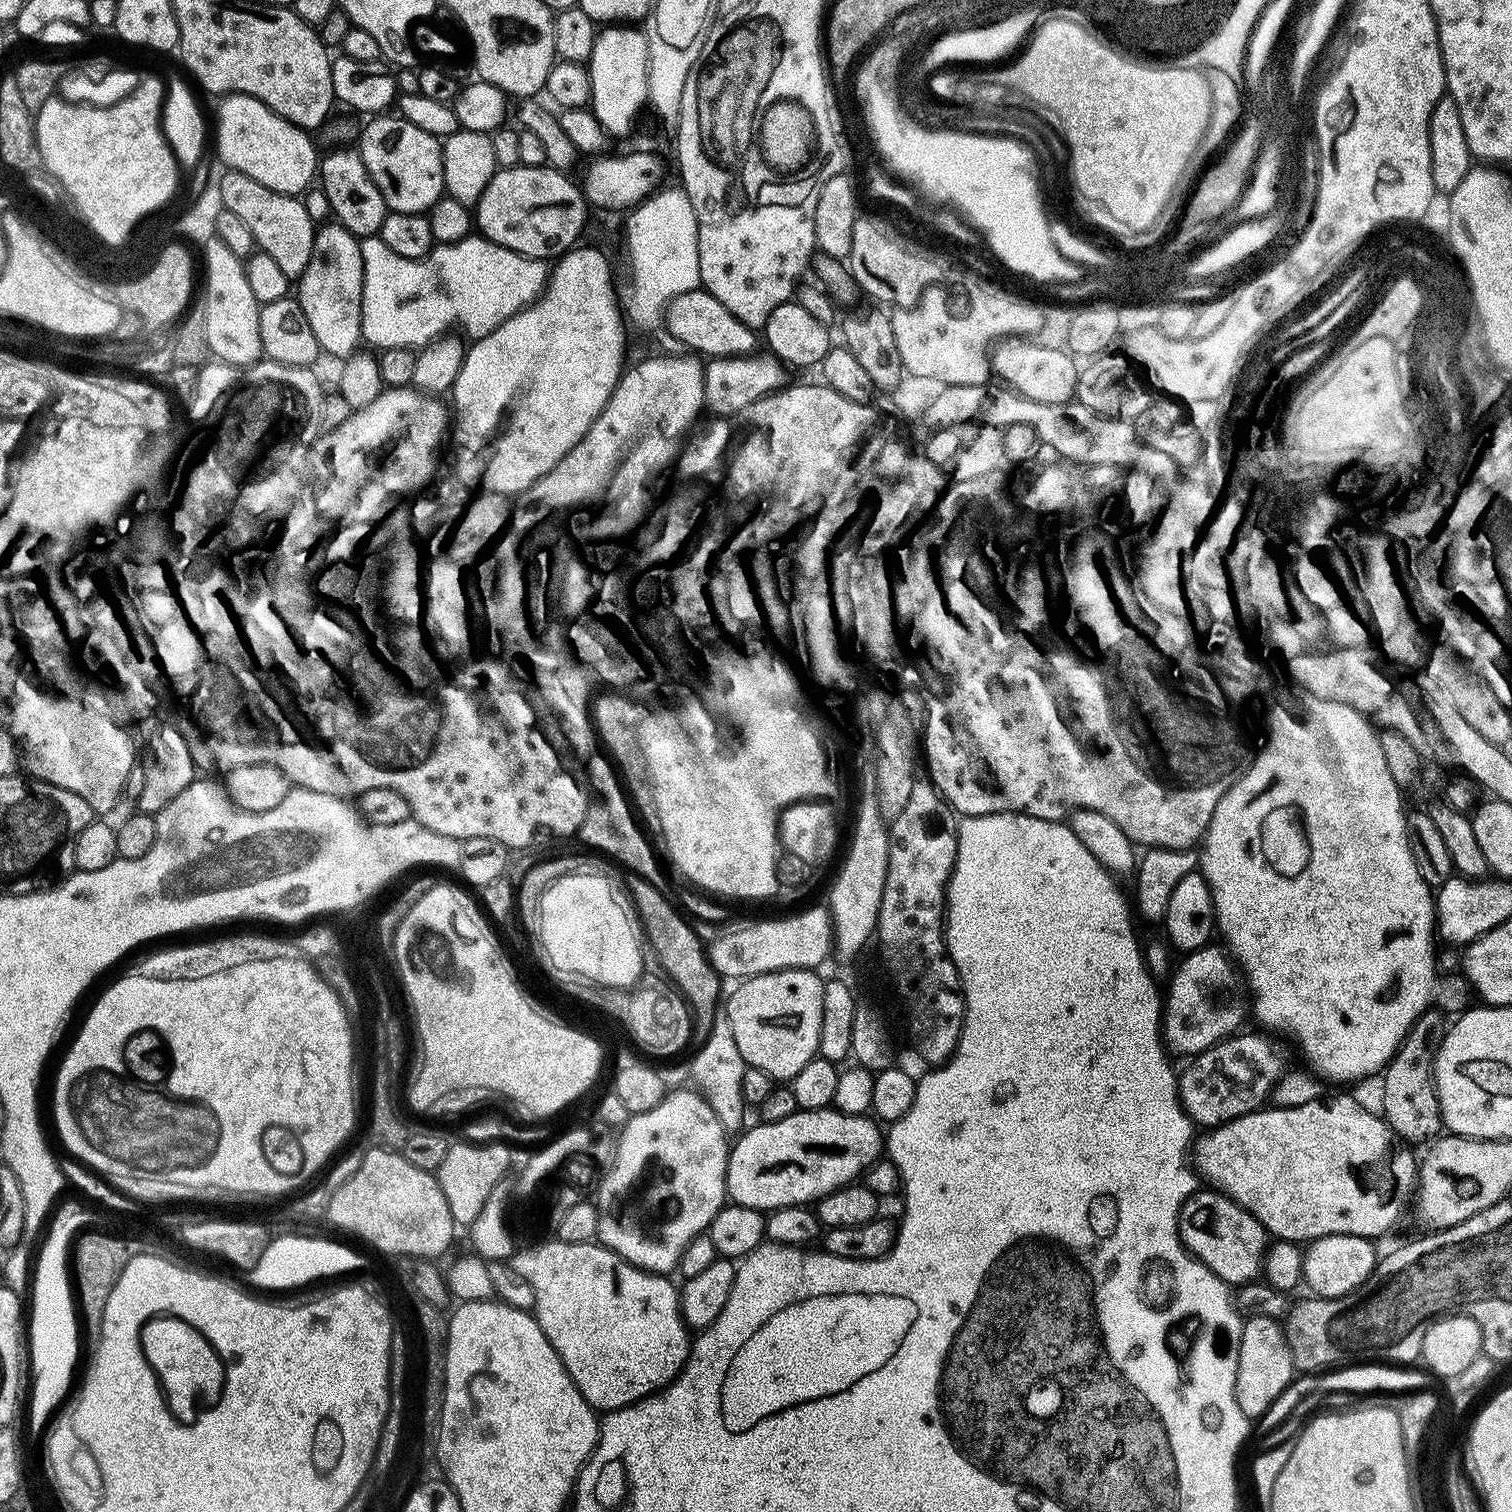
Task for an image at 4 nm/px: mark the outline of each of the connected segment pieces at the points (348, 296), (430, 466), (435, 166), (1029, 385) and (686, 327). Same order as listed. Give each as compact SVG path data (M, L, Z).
M339 222L331 223L325 228L323 225L316 233L314 258L310 258L306 274L298 281L298 299L302 310L306 310L310 327L314 329L314 338L318 338L321 353L343 362L356 355L362 344L364 259L360 249L361 241Z
M412 386L388 388L378 402L370 402L370 406L353 411L352 417L337 430L336 437L331 437L330 476L333 481L336 479L337 490L348 503L349 521L375 526L395 510L399 500L431 489L428 487L440 472L444 443L450 440L450 412L444 409L443 402L443 399L425 395Z
M384 114L369 119L360 136L358 151L369 176L382 192L389 213L418 214L431 212L438 201L445 199L444 150L439 139L403 118Z
M1007 338L999 341L991 353L992 370L997 377L1001 376L1003 383L1011 388L1014 392L1030 398L1036 406L1046 404L1050 410L1055 410L1063 404L1071 404L1077 399L1080 391L1080 373L1082 371L1077 357L1063 347L1051 348L1048 344L1036 344L1040 342L1029 342L1024 338Z
M703 288L680 295L666 307L664 328L693 353L709 358L724 359L753 355L760 343L757 331L734 318L730 310Z

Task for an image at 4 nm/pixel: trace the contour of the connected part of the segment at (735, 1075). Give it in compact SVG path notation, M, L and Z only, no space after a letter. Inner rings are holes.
M721 1010L716 1016L716 1025L706 1042L706 1046L695 1054L697 1056L696 1061L692 1064L692 1080L697 1085L693 1085L698 1089L700 1095L708 1101L714 1114L718 1114L725 1130L730 1134L739 1133L745 1127L744 1075L749 1075L750 1069L742 1058L742 1050L738 1050L738 1042L734 1042L734 1029L730 1026L727 1011Z

